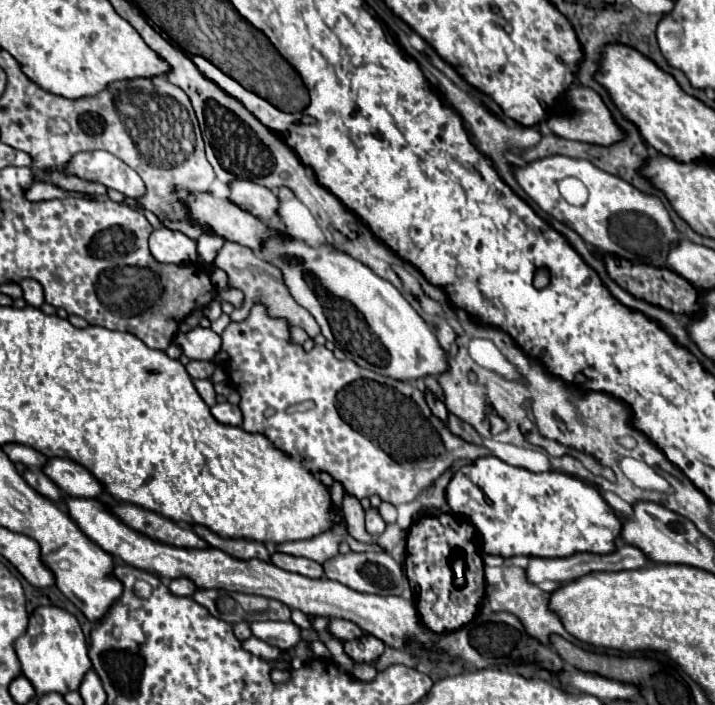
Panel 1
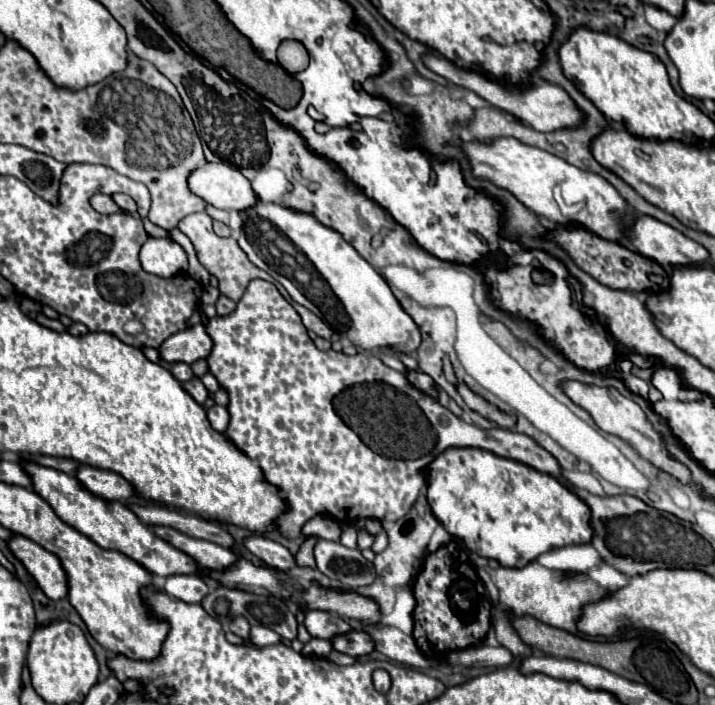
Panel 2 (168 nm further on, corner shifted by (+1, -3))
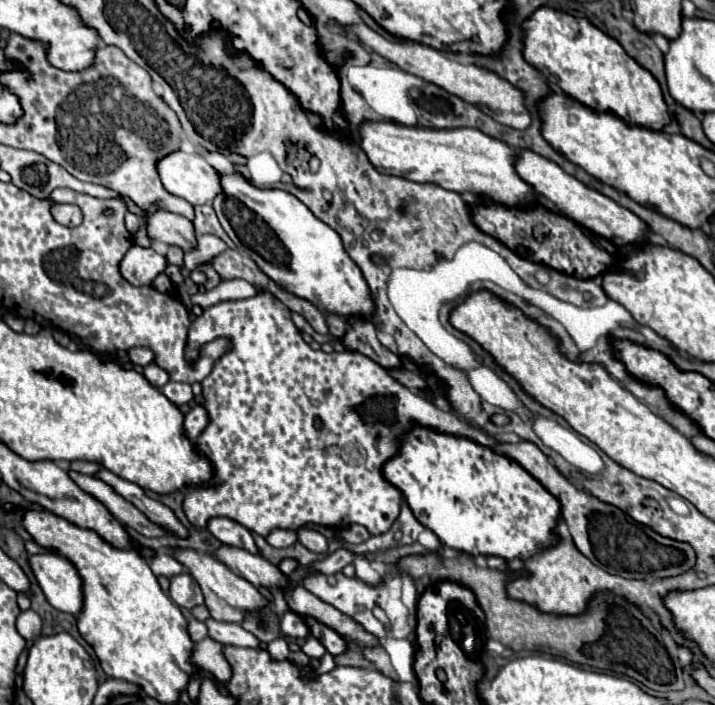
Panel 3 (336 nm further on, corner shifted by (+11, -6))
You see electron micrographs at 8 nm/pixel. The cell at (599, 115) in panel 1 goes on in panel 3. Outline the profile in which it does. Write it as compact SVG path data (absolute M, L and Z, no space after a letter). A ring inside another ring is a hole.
M358 24L358 26L342 26L346 32L350 30L350 34L358 36L358 40L362 44L368 44L374 52L382 54L384 58L388 58L390 62L398 64L402 70L432 82L440 88L444 88L446 92L468 100L470 104L476 104L484 114L492 116L496 122L516 128L516 130L524 130L532 124L532 116L528 112L528 108L524 106L524 92L516 86L512 86L508 80L496 76L496 72L490 72L482 66L476 64L462 64L460 60L456 60L454 56L446 56L444 52L438 52L426 44L418 44L418 42L390 42L386 38L382 38L380 34L376 34L374 30L370 30L366 24Z

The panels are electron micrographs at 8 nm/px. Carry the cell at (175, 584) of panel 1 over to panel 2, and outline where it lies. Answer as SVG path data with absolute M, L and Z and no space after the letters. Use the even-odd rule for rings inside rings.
M170 575L166 577L164 591L178 601L200 603L210 589L198 575Z

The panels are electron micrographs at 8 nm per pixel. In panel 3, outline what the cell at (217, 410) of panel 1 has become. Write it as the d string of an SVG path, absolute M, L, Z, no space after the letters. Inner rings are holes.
M194 406L186 418L184 418L184 432L190 440L198 440L198 436L204 432L204 428L208 426L210 418L208 418L208 412L204 406Z

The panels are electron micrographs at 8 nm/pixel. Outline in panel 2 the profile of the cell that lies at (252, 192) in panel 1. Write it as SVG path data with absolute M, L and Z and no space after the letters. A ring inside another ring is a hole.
M204 161L190 173L188 189L218 209L242 211L256 203L256 193L250 181L232 165L224 161Z

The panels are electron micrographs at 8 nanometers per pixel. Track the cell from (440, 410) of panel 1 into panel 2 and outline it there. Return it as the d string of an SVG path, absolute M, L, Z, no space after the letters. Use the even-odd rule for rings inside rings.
M408 369L408 371L406 371L406 379L408 379L414 387L418 387L420 391L424 391L424 393L428 393L428 395L432 395L432 397L438 397L438 393L436 393L436 389L434 389L434 381L432 381L430 375L426 375L426 373L422 373L422 371L412 371L412 369Z

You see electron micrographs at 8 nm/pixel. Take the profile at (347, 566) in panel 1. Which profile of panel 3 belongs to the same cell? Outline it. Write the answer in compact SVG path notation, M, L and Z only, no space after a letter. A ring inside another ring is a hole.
M300 528L298 530L298 542L302 546L306 546L310 552L316 552L316 554L326 554L328 552L328 540L326 536L322 536L320 532L312 530L312 528Z

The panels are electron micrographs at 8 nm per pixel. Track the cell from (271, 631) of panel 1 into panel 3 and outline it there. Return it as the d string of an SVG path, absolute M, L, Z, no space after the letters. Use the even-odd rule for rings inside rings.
M206 620L208 626L208 636L214 638L220 644L232 644L232 646L246 646L246 648L258 648L260 640L244 630L240 624L228 624L228 622L216 622L216 620Z

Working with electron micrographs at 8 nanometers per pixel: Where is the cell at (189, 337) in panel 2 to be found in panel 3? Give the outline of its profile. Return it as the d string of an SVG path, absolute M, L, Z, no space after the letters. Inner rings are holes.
M130 348L128 354L130 354L130 360L138 366L148 366L154 362L154 352L150 348Z

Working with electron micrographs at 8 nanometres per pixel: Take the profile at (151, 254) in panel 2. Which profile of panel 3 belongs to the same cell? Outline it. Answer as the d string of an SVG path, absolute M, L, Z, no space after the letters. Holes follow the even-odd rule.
M132 244L132 248L120 262L120 274L134 286L146 286L152 284L154 278L166 270L166 264L166 258L154 248Z

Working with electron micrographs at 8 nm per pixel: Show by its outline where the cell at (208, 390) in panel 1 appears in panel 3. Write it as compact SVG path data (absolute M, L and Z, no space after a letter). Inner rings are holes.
M170 380L166 386L162 386L162 394L164 394L170 402L174 402L174 404L178 404L178 406L188 404L188 402L194 398L192 388L190 388L188 384L184 384L184 382L172 382L172 380Z

